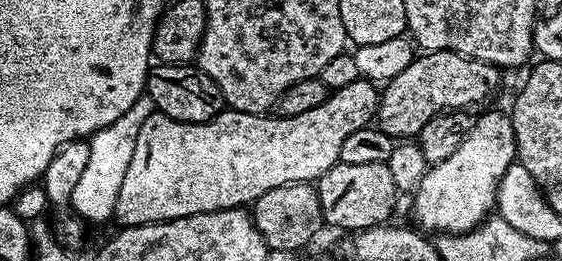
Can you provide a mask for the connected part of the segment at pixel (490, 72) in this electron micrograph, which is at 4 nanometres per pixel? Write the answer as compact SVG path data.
M425 52L418 55L411 62L411 66L407 66L407 70L403 70L403 74L391 78L380 89L375 117L376 127L381 128L383 134L394 138L416 138L423 130L423 126L427 126L427 122L431 122L431 118L435 118L440 112L469 110L472 109L472 104L483 103L500 86L501 76L503 76L502 69L493 64L484 64L478 60L472 60L463 54Z

